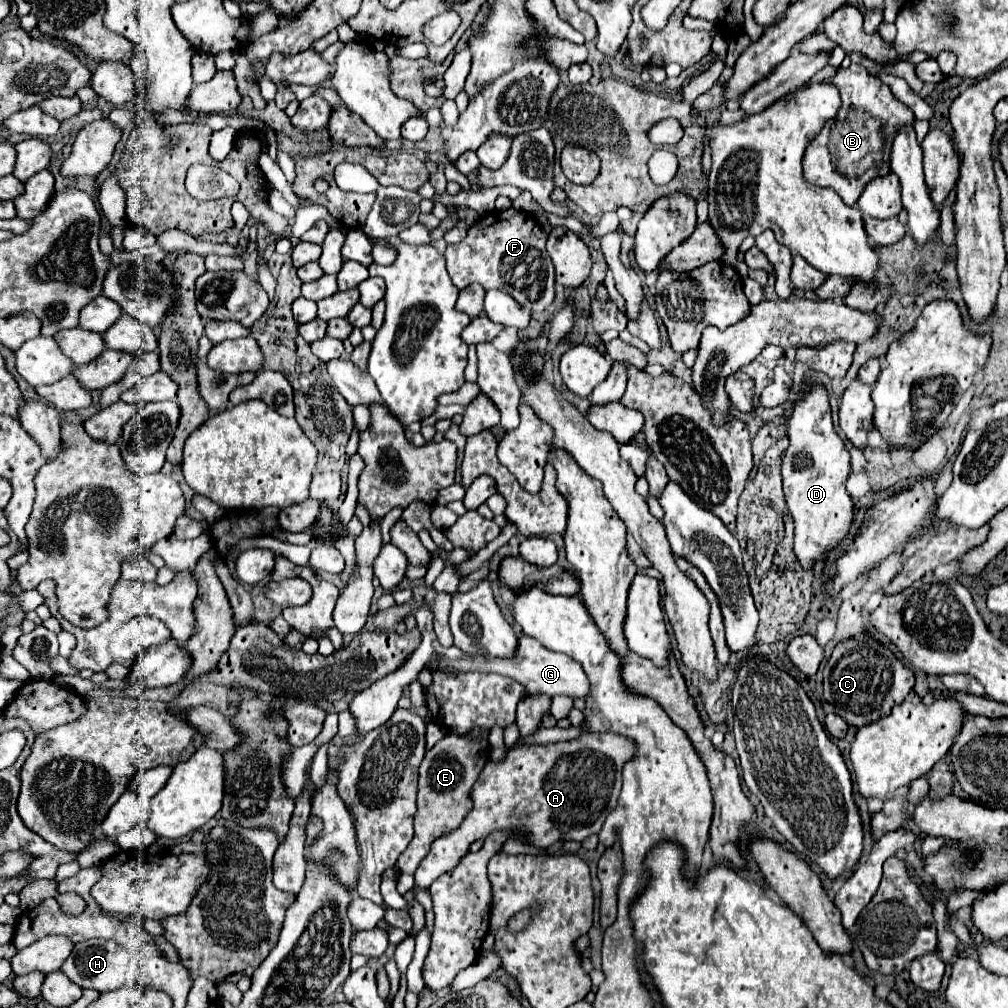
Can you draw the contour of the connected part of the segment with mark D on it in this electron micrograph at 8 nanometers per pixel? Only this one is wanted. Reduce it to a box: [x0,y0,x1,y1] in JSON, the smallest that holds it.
[782,385,854,571]

